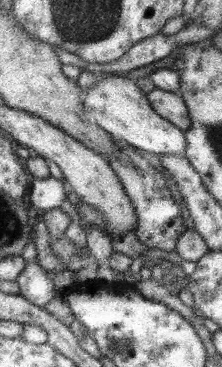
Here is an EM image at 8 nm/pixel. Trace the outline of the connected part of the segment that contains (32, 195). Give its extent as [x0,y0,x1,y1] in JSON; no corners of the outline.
[26,176,66,211]

